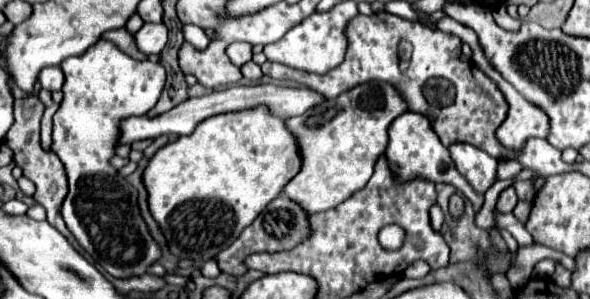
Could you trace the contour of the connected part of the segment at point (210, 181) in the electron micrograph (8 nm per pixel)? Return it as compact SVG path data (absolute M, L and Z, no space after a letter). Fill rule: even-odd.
M253 107L253 109L245 109L245 111L235 111L235 113L223 113L223 115L213 115L209 119L205 119L201 125L197 125L197 129L191 133L191 135L185 135L185 137L177 137L175 141L167 143L163 149L159 149L153 159L149 161L145 173L143 173L143 181L145 181L145 187L147 187L147 193L149 193L149 209L153 213L153 217L157 219L157 223L161 225L165 237L169 239L169 249L175 257L179 259L213 259L221 249L227 249L241 233L245 227L249 227L257 215L283 191L283 187L291 181L291 177L295 173L299 173L301 169L301 153L299 153L299 145L297 145L297 139L293 137L293 133L287 129L285 125L285 119L281 117L275 117L271 115L269 109L265 107Z

